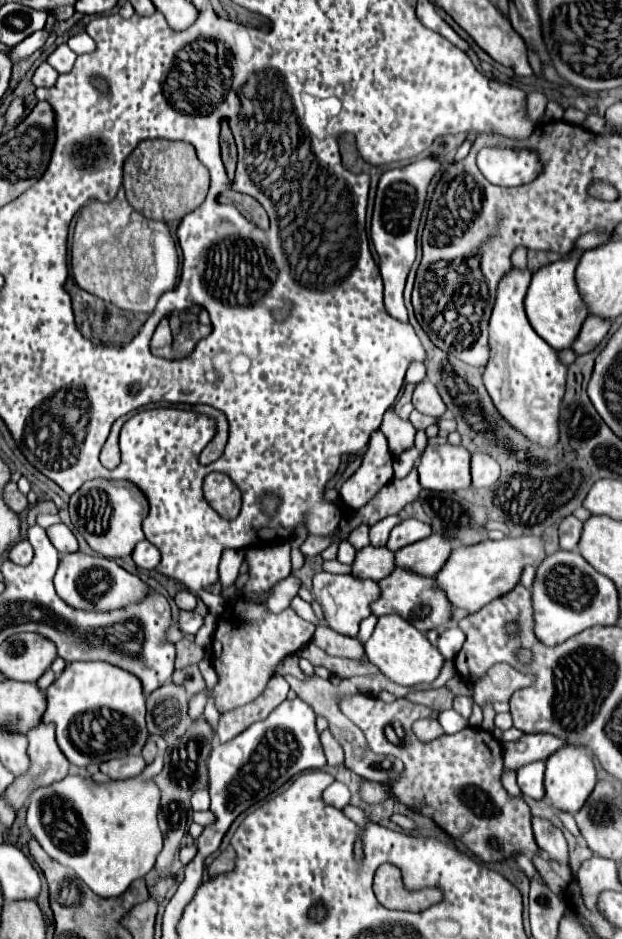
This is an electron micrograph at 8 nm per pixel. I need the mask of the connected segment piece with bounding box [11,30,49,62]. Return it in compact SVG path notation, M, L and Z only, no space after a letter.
M39 30L39 32L27 36L21 44L15 46L15 50L13 50L13 54L11 54L11 62L17 62L19 58L31 56L35 50L39 50L39 48L45 44L47 38L49 38L49 32L47 32L47 30Z

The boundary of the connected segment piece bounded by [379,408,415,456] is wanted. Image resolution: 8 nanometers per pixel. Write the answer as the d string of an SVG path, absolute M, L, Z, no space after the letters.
M393 408L385 412L383 424L381 424L379 430L385 434L388 446L395 456L399 456L403 450L407 450L407 448L413 446L413 438L415 438L415 428L413 428L413 424L401 420L401 418L393 412Z

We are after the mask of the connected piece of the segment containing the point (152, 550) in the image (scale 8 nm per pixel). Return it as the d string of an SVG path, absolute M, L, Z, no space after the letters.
M143 540L143 542L139 542L139 544L133 548L131 558L133 558L133 562L135 562L137 568L153 570L153 568L157 566L157 562L161 560L161 554L159 554L159 550L157 550L151 542Z

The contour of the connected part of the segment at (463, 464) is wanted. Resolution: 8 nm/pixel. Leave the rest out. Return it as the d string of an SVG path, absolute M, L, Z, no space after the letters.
M427 444L417 464L419 482L425 490L455 492L461 488L469 488L469 460L471 454L463 446Z

